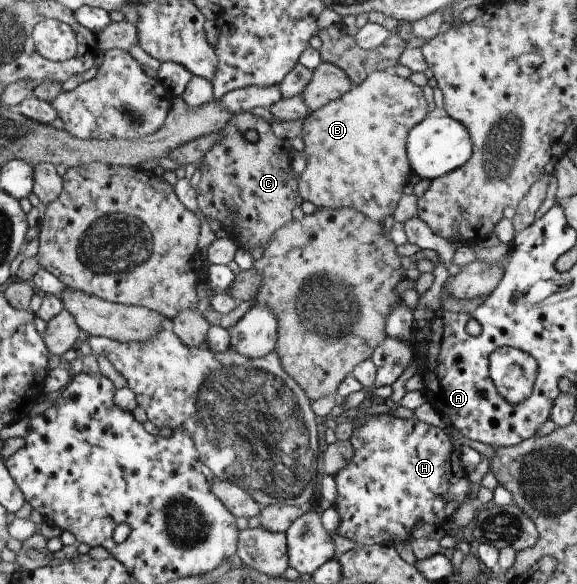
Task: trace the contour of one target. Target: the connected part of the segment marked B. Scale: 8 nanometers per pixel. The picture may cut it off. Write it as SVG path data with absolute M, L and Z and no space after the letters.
M375 71L368 76L363 84L354 86L350 92L342 96L342 99L334 100L334 102L330 102L326 107L320 108L316 112L312 111L312 116L306 118L303 122L303 134L300 137L305 145L305 149L302 152L307 161L307 167L300 175L299 180L299 190L304 201L313 203L317 209L332 208L332 210L340 210L342 208L356 208L356 210L360 210L362 214L366 214L366 216L371 220L376 220L376 222L384 222L386 216L394 217L400 200L404 197L404 186L408 184L408 172L412 172L409 153L407 152L410 132L428 116L428 102L426 102L426 96L422 96L423 94L424 90L420 86L416 86L416 84L406 78L400 78L396 74L388 74L385 71Z

